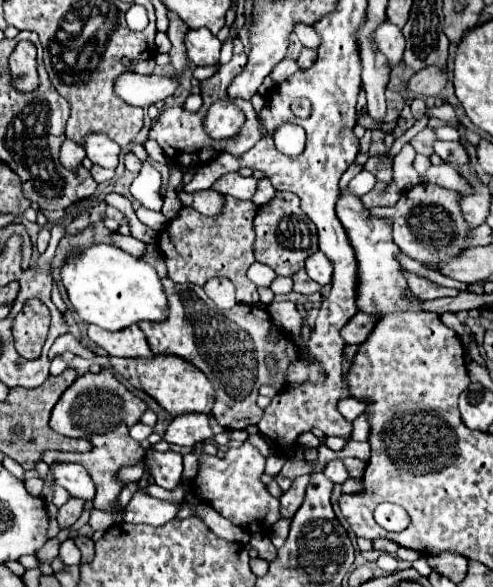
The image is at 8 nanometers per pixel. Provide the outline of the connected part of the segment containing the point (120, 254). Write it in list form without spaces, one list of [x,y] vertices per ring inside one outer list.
[[[95,244],[83,250],[79,258],[75,258],[75,254],[71,256],[73,258],[61,270],[61,280],[75,312],[87,324],[115,332],[139,322],[167,320],[167,296],[153,266],[113,244]]]

